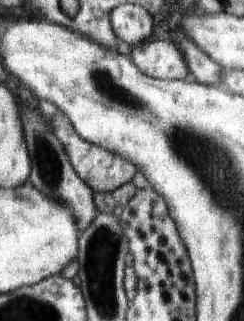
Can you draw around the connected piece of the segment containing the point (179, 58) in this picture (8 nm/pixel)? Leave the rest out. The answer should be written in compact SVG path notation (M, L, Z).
M151 38L132 47L132 61L150 77L163 80L190 78L188 64L182 51L170 40Z

